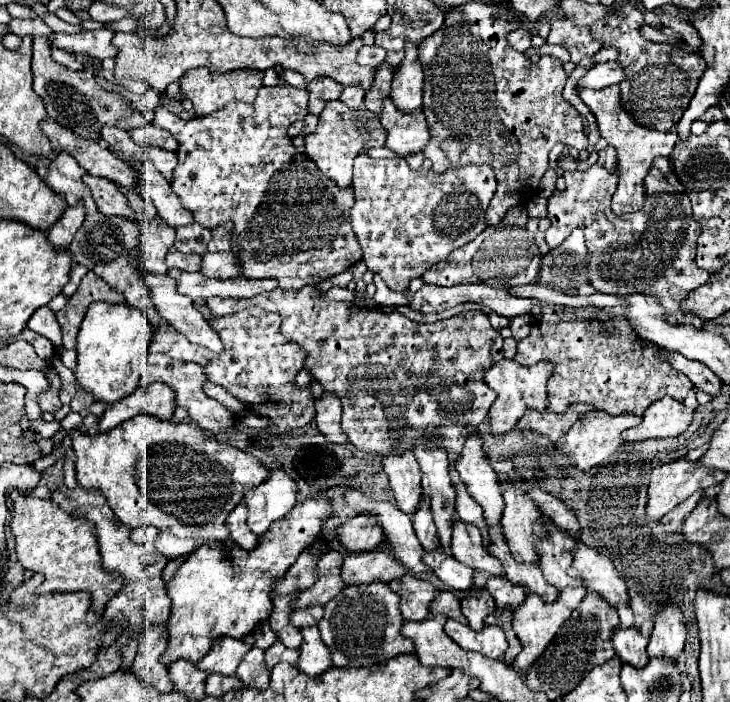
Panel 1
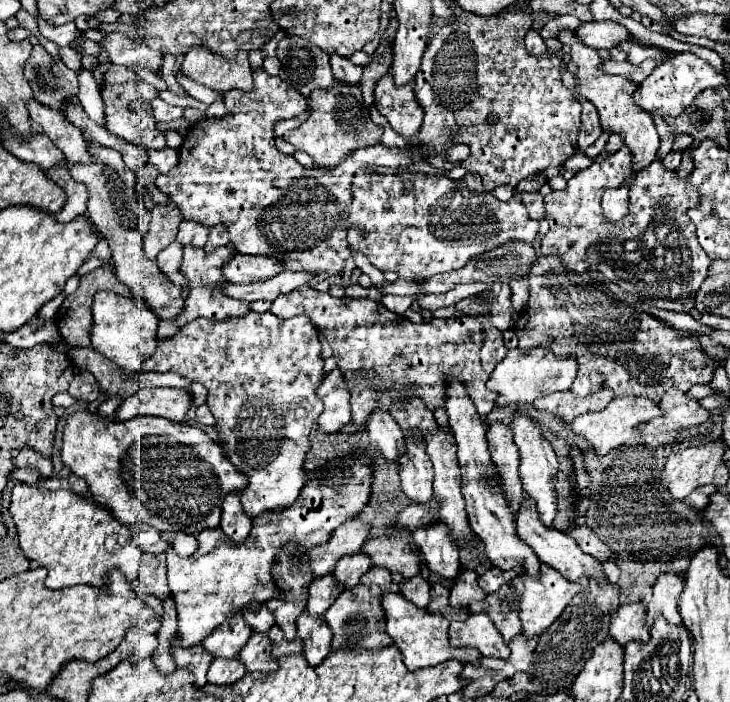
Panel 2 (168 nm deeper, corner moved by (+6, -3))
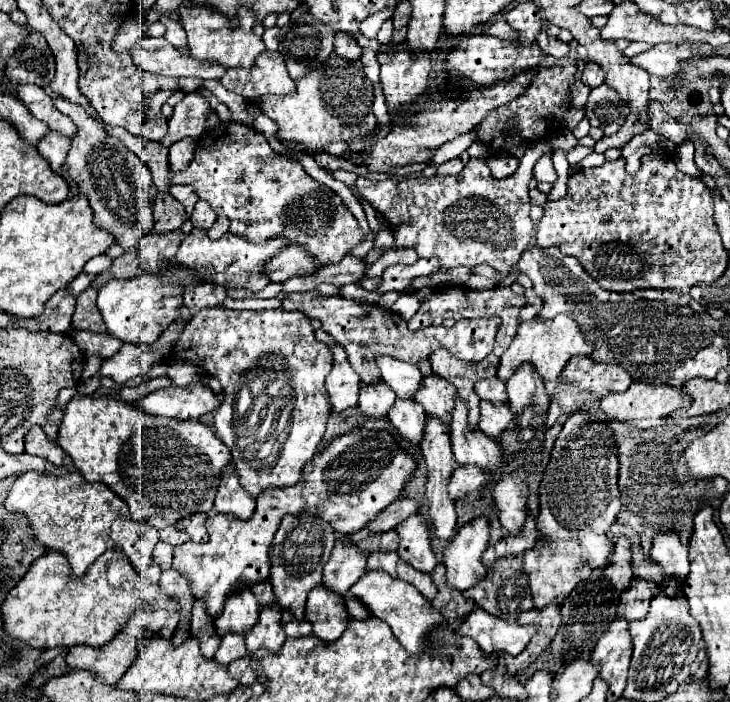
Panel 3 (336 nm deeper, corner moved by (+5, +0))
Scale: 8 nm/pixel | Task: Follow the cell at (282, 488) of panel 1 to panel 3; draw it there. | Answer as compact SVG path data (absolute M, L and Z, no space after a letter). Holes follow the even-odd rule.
M204 308L184 328L174 354L178 360L198 364L208 376L220 380L224 400L214 410L214 428L216 436L230 448L242 486L252 496L260 496L266 488L294 486L302 476L302 466L316 454L332 412L324 388L324 378L332 370L332 352L316 340L310 318L282 308L260 312Z

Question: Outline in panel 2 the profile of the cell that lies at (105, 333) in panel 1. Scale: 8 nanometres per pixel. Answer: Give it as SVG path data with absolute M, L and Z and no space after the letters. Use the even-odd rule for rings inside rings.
M99 291L93 299L93 327L91 327L91 347L113 361L125 375L133 377L141 371L143 361L155 353L157 339L157 323L159 319L153 315L149 307L139 303L139 299L121 297L111 291Z

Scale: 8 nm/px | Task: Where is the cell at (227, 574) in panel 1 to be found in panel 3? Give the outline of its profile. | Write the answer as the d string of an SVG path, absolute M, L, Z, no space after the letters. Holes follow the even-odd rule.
M354 428L326 446L322 446L306 464L302 480L294 488L278 488L274 492L262 492L256 500L256 510L250 520L238 520L236 516L212 514L206 520L210 540L204 544L186 542L174 548L174 562L180 574L186 574L196 598L206 602L212 616L218 616L224 608L232 588L254 582L262 582L270 576L270 542L284 518L284 514L296 514L304 510L324 510L324 520L334 526L336 532L352 534L362 530L378 512L386 510L400 498L404 484L414 476L416 464L412 456L402 450L398 436L386 430Z

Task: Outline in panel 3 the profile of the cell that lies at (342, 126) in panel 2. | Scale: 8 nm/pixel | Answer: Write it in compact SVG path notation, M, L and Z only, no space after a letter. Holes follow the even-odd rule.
M336 52L330 54L330 58L326 60L326 64L322 64L322 68L310 70L308 76L302 76L296 82L294 96L262 96L262 100L258 100L260 110L278 124L278 134L276 134L278 140L302 142L310 150L316 150L316 152L322 152L322 148L330 142L354 142L354 140L370 134L376 128L372 104L374 104L372 82L366 78L366 74L362 70L362 62L360 60L344 60Z

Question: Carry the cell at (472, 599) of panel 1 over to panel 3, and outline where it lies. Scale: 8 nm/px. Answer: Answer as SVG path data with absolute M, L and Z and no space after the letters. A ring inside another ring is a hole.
M478 516L472 522L458 528L456 536L444 548L444 564L448 586L468 590L486 576L482 564L482 552L490 540L490 522L486 516Z

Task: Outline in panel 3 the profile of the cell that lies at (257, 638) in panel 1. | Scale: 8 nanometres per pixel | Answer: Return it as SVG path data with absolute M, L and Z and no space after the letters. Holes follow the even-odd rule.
M264 580L264 582L254 584L254 586L252 586L252 592L254 592L254 596L258 596L260 606L270 604L270 602L274 600L274 592L272 592L272 588L270 588L270 580Z

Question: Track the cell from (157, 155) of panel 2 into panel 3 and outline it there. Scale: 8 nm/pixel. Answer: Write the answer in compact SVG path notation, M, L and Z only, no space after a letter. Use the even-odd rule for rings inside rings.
M190 92L184 96L180 104L174 106L174 114L170 118L168 134L164 136L162 144L172 146L174 142L182 140L184 136L202 136L206 130L206 116L208 116L208 100L200 92Z

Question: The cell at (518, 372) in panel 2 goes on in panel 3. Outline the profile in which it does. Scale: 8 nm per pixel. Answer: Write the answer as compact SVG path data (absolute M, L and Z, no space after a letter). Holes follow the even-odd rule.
M558 314L556 318L552 320L540 320L540 318L532 318L532 320L526 320L518 326L518 332L510 344L510 348L502 354L500 358L500 366L498 366L498 378L502 380L508 380L514 370L522 364L522 362L532 362L534 368L538 370L538 374L550 382L550 380L556 380L562 372L562 368L568 364L568 360L576 354L586 354L590 356L594 350L594 344L586 342L586 336L582 334L578 322L568 314Z

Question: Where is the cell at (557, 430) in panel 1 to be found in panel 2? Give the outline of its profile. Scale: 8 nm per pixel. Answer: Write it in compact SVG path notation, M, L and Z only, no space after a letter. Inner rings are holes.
M603 389L589 397L575 397L571 391L561 391L549 397L537 399L533 407L537 411L547 411L555 415L555 419L561 425L565 425L565 423L571 423L577 415L583 415L587 411L601 411L611 399L613 399L613 393L609 389Z

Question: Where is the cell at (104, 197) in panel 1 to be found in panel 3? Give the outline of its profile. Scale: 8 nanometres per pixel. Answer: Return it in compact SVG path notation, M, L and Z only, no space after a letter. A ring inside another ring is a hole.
M54 96L52 100L54 106L76 124L76 134L72 138L70 152L66 154L66 164L62 164L62 172L66 172L68 178L76 182L78 192L90 200L98 228L108 230L124 250L138 246L140 238L150 232L154 224L150 202L150 170L118 138L110 136L104 124L96 116L90 116L82 106L70 104L62 100L62 96Z

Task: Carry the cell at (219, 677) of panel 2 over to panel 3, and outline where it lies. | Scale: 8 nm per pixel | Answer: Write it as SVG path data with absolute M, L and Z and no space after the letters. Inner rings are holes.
M224 636L222 644L214 656L214 660L220 666L228 666L232 660L238 660L246 656L246 646L244 646L244 636Z

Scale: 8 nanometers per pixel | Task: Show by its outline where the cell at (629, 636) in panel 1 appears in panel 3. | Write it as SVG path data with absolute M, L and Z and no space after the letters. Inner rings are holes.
M632 578L630 588L622 594L618 604L618 616L624 616L628 622L642 620L648 612L650 600L658 594L658 586L654 582Z

